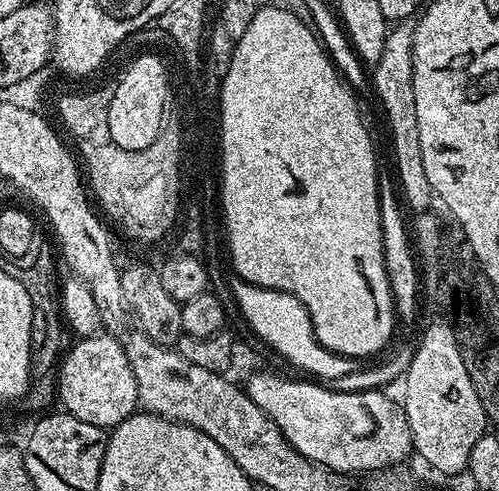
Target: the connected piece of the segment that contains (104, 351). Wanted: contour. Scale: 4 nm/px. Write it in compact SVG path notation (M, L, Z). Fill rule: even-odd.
M98 333L88 337L81 337L76 340L73 348L64 352L59 363L59 370L55 375L57 383L57 395L66 412L79 421L87 421L87 425L99 425L106 429L117 427L138 410L137 385L135 373L131 371L131 361L127 361L127 353L123 353L123 345L108 333Z

